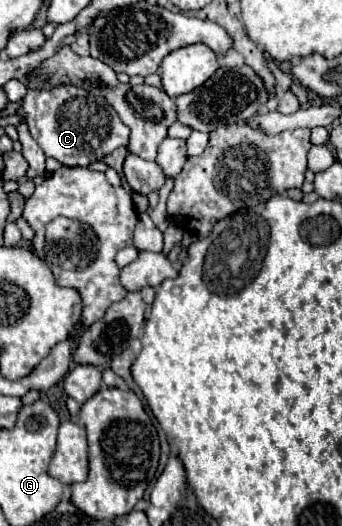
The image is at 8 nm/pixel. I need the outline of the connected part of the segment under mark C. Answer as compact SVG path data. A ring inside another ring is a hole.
M73 83L53 89L29 89L23 99L23 113L33 139L47 157L57 159L65 167L87 167L111 155L117 147L127 145L131 131L119 119L107 99Z

